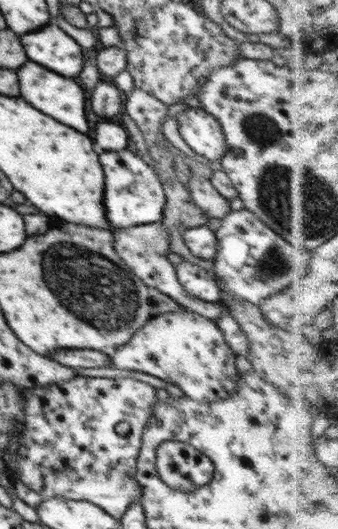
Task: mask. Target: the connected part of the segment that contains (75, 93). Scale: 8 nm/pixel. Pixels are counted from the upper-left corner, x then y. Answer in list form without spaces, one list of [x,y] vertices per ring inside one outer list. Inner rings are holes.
[[[27,61],[19,71],[19,85],[21,85],[21,97],[31,103],[35,109],[39,109],[41,113],[61,121],[63,125],[69,125],[81,133],[87,133],[89,131],[89,123],[87,123],[87,117],[85,117],[85,97],[83,97],[83,89],[73,81],[73,79],[67,79],[67,77],[61,77],[57,73],[51,73],[47,69],[43,69],[41,65],[33,63],[33,61]]]

